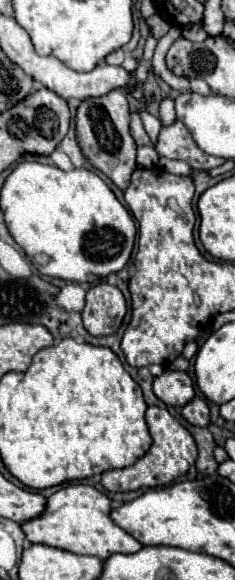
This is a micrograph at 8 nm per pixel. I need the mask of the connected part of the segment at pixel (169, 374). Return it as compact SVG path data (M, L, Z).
M165 368L163 374L153 380L153 392L167 406L185 406L195 396L191 376L187 372L169 368Z

